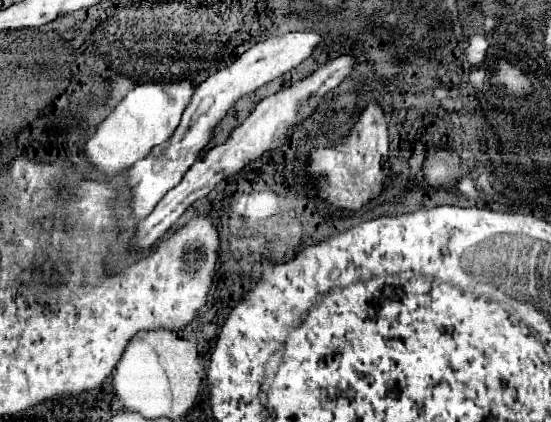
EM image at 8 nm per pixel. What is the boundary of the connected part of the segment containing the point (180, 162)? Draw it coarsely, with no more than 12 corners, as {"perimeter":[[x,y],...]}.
{"perimeter":[[312,28],[254,44],[198,84],[172,138],[128,170],[146,218],[242,96],[312,54]]}

